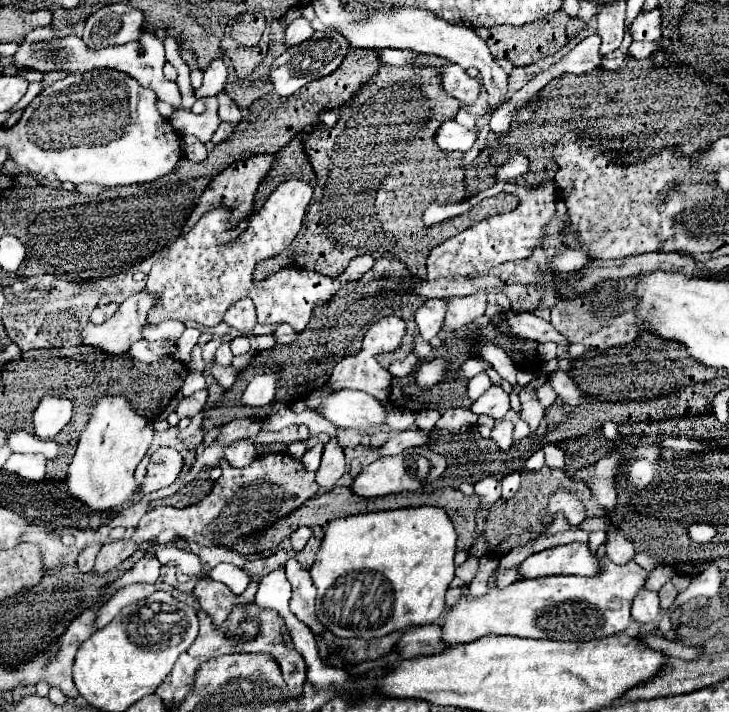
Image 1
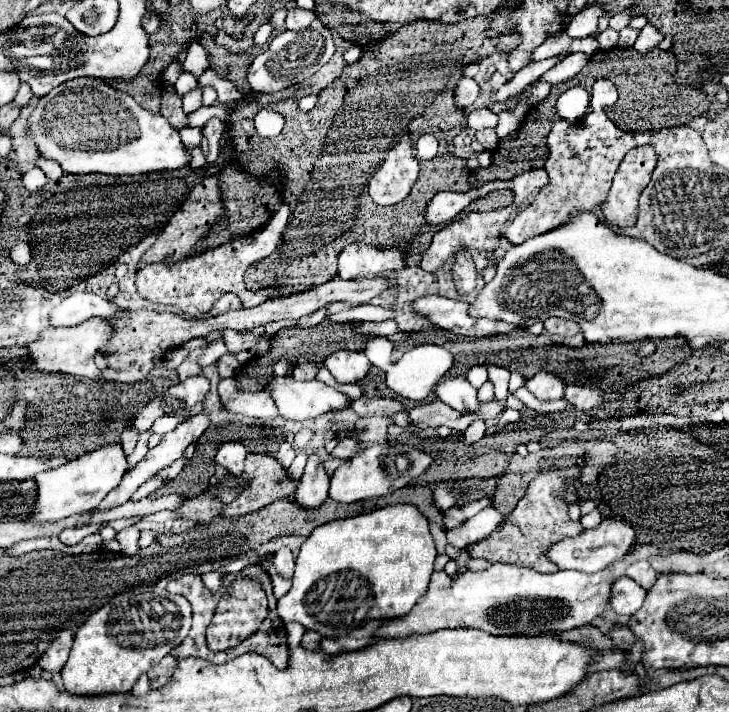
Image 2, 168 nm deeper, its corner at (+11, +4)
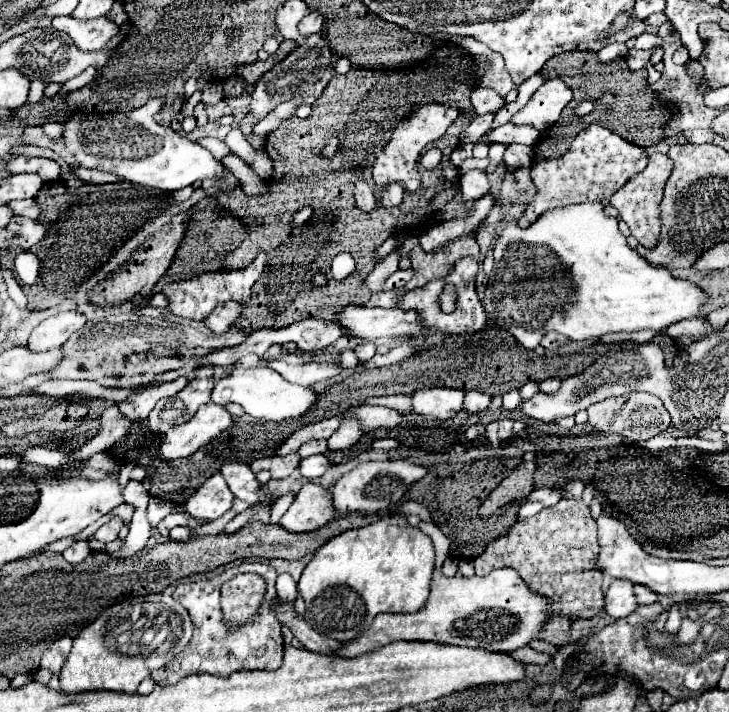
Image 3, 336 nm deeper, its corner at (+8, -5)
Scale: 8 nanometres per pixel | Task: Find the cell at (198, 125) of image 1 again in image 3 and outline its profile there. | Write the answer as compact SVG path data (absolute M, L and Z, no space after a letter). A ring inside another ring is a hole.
M204 137L204 139L198 139L196 143L200 143L204 149L208 149L212 155L216 155L218 159L222 159L226 153L228 153L228 147L224 141L220 139L214 139L214 137Z

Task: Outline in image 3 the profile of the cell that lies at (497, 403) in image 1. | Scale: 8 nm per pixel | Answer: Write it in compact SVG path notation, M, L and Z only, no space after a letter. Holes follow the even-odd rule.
M450 387L422 389L412 395L414 413L432 415L436 419L452 419L464 409L464 391Z

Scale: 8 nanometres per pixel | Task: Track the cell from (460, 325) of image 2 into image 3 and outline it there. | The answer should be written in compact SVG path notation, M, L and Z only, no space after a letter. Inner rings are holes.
M348 305L340 315L338 323L348 329L350 335L376 339L376 337L398 337L398 335L420 335L430 329L422 329L418 313L404 309L368 309Z

